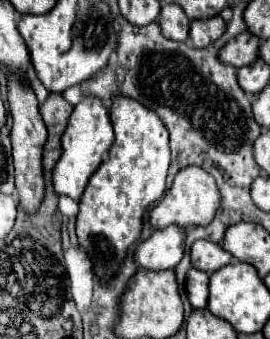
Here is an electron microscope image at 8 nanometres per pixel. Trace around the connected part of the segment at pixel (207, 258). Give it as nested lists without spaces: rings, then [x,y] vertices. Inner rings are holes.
[[[196,240],[192,244],[190,252],[192,252],[192,256],[190,256],[192,266],[206,274],[212,274],[218,268],[232,262],[232,254],[228,254],[220,244],[214,244],[210,240]]]

